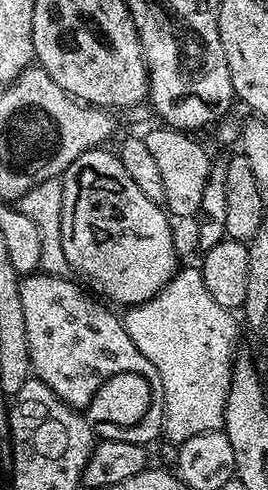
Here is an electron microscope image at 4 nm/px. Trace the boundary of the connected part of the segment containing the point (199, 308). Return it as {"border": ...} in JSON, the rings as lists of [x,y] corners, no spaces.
{"border":[[[199,266],[177,270],[154,298],[138,303],[123,312],[124,328],[138,345],[138,353],[158,369],[164,390],[163,438],[179,445],[207,431],[224,426],[226,397],[230,393],[232,361],[238,350],[236,338],[241,324],[229,308],[218,305],[206,289]]]}

